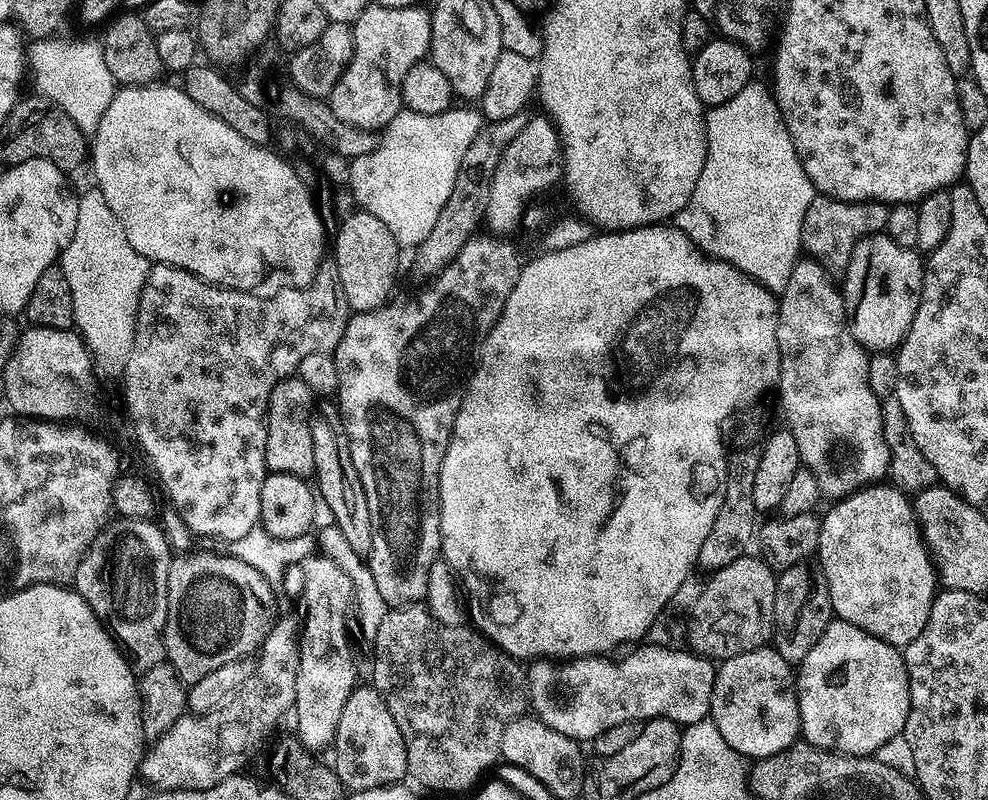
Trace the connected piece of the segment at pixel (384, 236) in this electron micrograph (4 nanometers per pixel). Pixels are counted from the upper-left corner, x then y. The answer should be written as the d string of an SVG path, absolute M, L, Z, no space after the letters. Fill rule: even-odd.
M355 210L340 224L340 229L336 232L336 253L334 259L338 266L338 278L342 286L342 294L346 294L346 302L353 313L358 312L376 312L383 309L384 305L389 303L392 287L396 284L396 267L400 264L400 255L402 249L396 243L394 234L374 218L374 214L363 210Z

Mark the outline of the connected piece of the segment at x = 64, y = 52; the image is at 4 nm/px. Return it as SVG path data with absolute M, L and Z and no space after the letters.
M59 36L43 37L31 41L26 48L26 66L36 86L35 91L43 98L58 105L70 118L74 118L75 124L85 134L85 137L93 137L106 112L110 102L116 93L116 83L110 74L105 60L103 43L94 40L68 40Z

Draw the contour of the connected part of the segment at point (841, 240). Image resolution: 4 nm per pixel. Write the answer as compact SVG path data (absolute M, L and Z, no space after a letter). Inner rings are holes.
M816 195L806 206L806 218L802 218L801 249L811 259L824 267L829 276L843 277L850 266L854 246L864 236L874 236L884 232L889 205L879 200L836 200L833 196Z

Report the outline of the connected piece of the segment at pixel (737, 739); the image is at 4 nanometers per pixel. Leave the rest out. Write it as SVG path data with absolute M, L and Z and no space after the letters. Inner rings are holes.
M771 646L719 661L714 678L710 719L718 726L722 738L726 738L726 742L730 742L730 746L734 746L734 750L738 750L738 754L745 758L773 756L797 743L801 730L793 665L788 664L786 658L782 658L782 654L778 654Z

